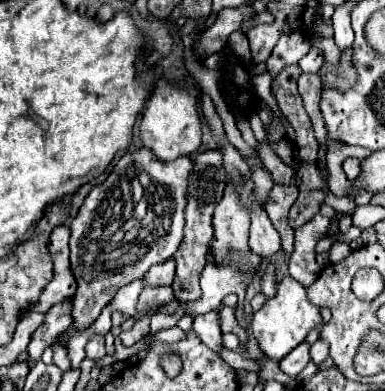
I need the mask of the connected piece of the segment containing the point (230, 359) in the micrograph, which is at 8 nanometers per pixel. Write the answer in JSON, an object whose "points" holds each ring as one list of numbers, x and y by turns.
{"points":[[225,351,225,353,221,353,221,357,223,357,223,361,225,363,229,363,233,369,243,369,243,371,253,371,253,373,257,373,259,375,259,365,257,363,251,363,249,359,243,359,237,351]]}

